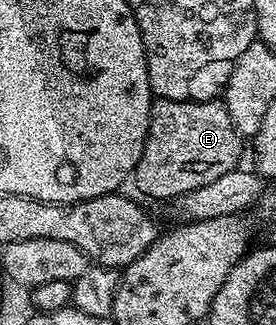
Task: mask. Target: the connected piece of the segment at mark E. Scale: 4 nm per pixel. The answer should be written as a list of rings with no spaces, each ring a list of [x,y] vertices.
[[[156,98],[148,117],[148,135],[134,171],[136,186],[148,198],[175,200],[202,184],[237,169],[242,139],[223,101],[183,102]]]

